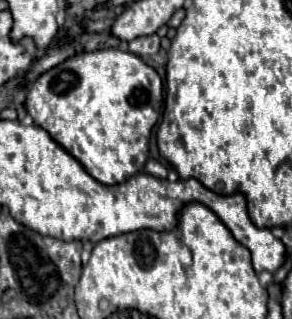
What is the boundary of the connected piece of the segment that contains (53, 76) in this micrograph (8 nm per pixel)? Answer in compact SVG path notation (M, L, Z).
M119 48L79 52L41 74L27 90L27 114L101 184L119 184L143 170L151 128L163 112L163 82L139 56Z

